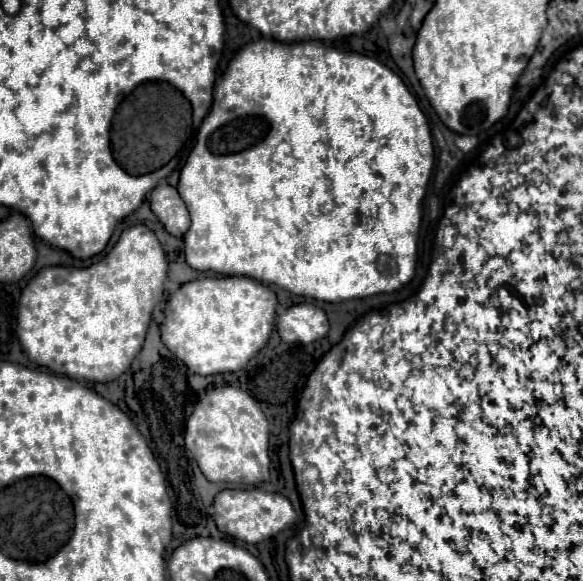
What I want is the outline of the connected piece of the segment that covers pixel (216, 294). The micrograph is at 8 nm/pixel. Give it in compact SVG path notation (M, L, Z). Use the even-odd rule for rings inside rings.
M206 277L184 283L176 293L170 295L164 309L164 323L160 327L164 345L186 363L190 373L212 375L242 369L268 341L274 317L276 317L276 295L270 287L250 277Z

